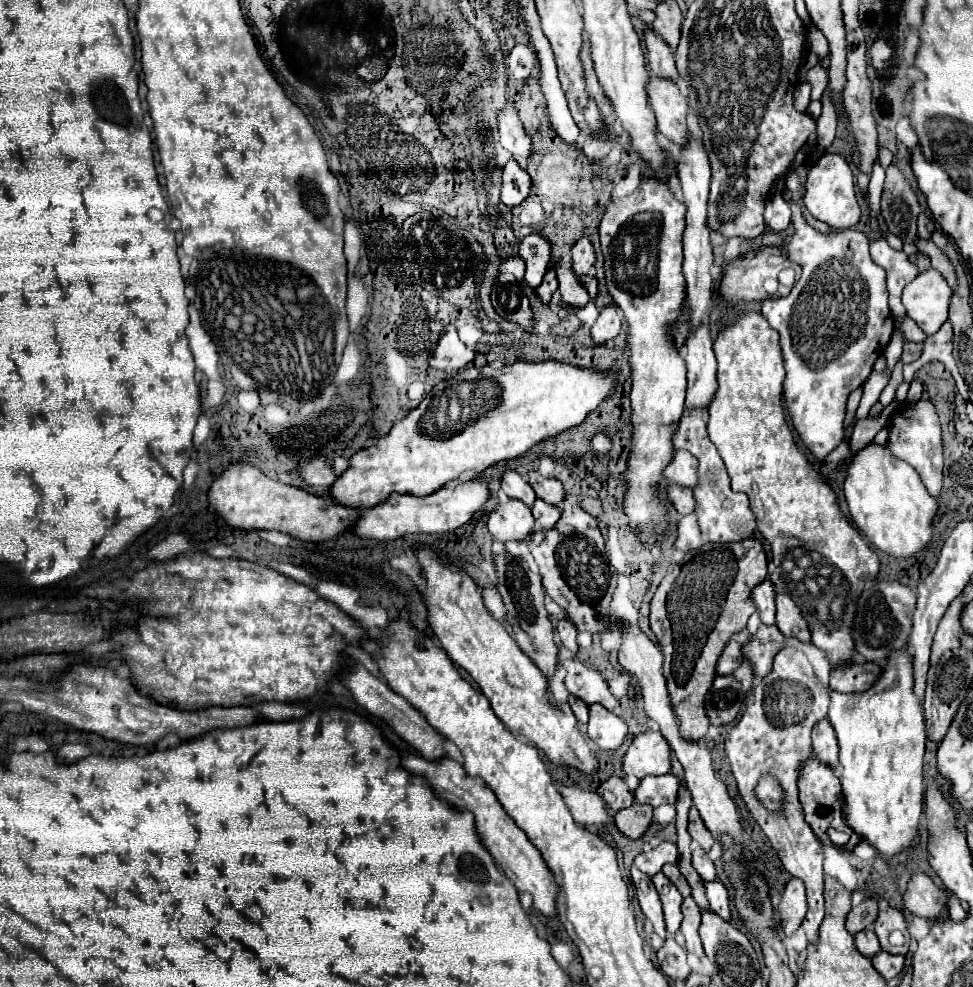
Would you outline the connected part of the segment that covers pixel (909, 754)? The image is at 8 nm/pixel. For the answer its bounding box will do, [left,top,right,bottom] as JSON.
[828,649,926,859]

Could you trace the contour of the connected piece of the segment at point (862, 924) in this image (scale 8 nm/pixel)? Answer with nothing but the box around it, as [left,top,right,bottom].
[846,897,878,935]

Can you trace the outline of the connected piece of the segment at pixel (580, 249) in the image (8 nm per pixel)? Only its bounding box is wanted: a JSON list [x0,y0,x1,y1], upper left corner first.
[572,237,596,277]

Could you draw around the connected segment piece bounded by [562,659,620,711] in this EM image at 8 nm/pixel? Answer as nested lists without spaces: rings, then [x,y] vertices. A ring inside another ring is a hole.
[[[566,659],[562,661],[568,675],[566,675],[566,689],[582,699],[586,705],[594,705],[600,703],[606,709],[614,711],[620,707],[618,699],[610,693],[606,681],[602,679],[602,675],[594,669],[588,669],[580,659]]]

